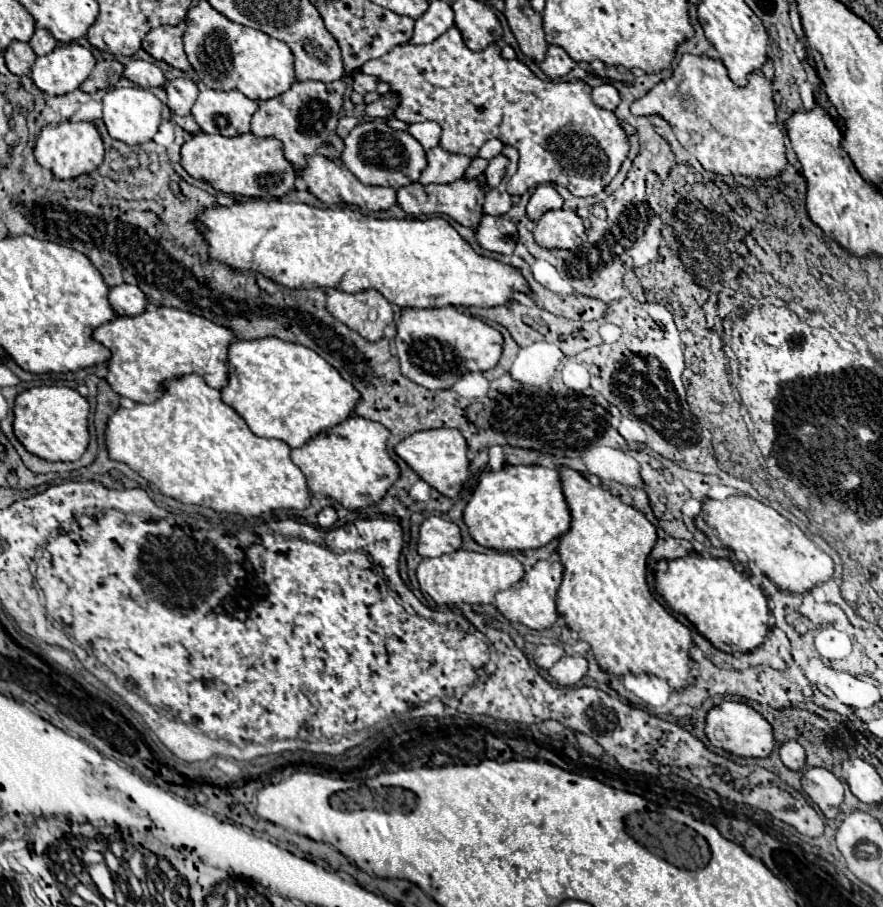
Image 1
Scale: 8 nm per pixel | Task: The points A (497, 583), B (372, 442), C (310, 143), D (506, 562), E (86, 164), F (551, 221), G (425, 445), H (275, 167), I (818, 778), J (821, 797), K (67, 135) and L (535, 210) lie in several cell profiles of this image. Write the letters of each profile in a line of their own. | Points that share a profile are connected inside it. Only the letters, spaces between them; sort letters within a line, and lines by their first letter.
A D
B
C
E K
F
G
H
I J
L

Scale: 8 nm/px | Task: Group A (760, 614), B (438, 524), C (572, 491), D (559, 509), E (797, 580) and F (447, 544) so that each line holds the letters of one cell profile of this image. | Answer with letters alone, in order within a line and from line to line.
A
B F
C
D
E

